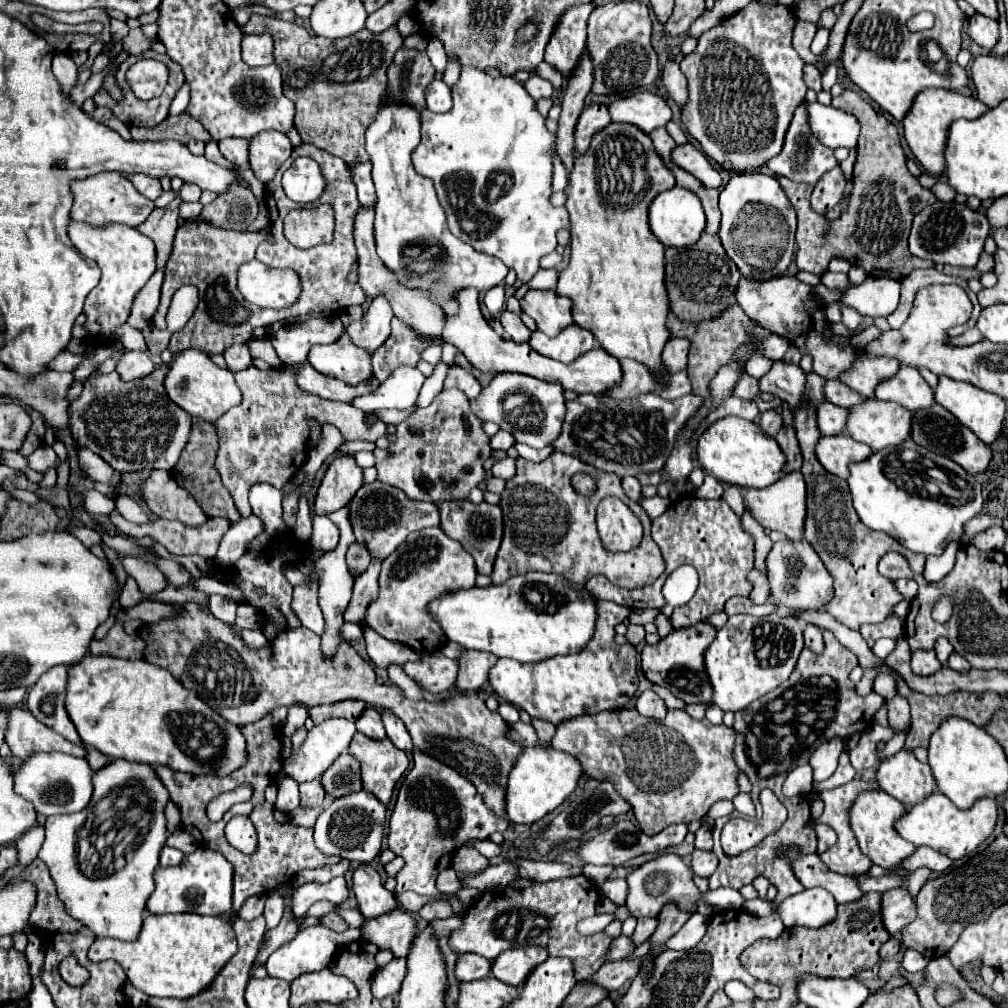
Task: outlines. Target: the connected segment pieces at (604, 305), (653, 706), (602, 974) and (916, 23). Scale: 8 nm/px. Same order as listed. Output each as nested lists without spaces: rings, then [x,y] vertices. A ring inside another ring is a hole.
[[[610,123],[608,127],[600,129],[592,137],[588,151],[574,159],[574,167],[568,175],[568,187],[564,189],[564,193],[566,193],[566,205],[564,207],[570,213],[570,249],[572,249],[572,255],[570,255],[568,267],[560,271],[554,291],[558,295],[572,299],[574,323],[592,331],[594,337],[598,339],[600,347],[604,347],[612,357],[636,359],[636,361],[648,365],[650,371],[660,375],[662,381],[666,381],[668,371],[662,367],[662,361],[660,361],[660,353],[664,349],[664,343],[670,339],[670,333],[664,325],[666,315],[670,311],[668,295],[664,289],[664,245],[656,239],[656,235],[652,235],[652,231],[648,227],[648,205],[652,203],[652,199],[660,191],[674,187],[676,181],[674,181],[672,171],[666,167],[666,163],[660,159],[660,155],[656,155],[656,151],[650,147],[650,143],[652,143],[650,137],[644,135],[644,131],[640,131],[638,127],[632,127],[628,123]],[[630,133],[634,135],[636,143],[648,143],[648,149],[644,151],[646,153],[644,171],[650,175],[650,181],[648,181],[648,191],[640,203],[630,205],[626,209],[620,209],[620,207],[616,209],[610,203],[602,201],[600,183],[596,177],[596,149],[598,149],[598,145],[602,145],[604,137],[608,137],[608,135],[630,135]]]
[[[644,691],[640,693],[640,697],[636,699],[636,709],[644,715],[644,717],[654,717],[654,719],[664,719],[666,713],[668,713],[668,707],[664,705],[664,701],[652,691]]]
[[[620,959],[614,963],[604,963],[604,967],[600,967],[596,975],[584,979],[584,983],[596,983],[612,993],[620,989],[628,979],[634,979],[638,975],[638,969],[640,969],[640,959],[634,959],[634,961]]]
[[[918,13],[908,21],[907,25],[910,31],[925,31],[928,30],[928,27],[934,25],[934,19],[932,19],[930,13]]]

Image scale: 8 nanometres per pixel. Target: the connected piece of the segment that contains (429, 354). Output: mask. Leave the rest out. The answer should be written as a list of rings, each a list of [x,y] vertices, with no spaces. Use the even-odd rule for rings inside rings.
[[[433,345],[426,348],[421,353],[421,359],[435,366],[441,361],[441,353],[441,347],[438,345]]]

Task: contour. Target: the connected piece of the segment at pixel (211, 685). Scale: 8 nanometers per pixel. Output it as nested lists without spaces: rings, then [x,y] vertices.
[[[184,605],[184,613],[176,619],[144,625],[140,635],[146,641],[144,659],[148,663],[168,669],[176,681],[196,691],[208,707],[216,709],[218,715],[234,725],[254,723],[268,711],[294,703],[314,707],[320,703],[360,699],[372,707],[390,709],[404,721],[418,749],[454,767],[472,781],[486,805],[498,817],[504,817],[508,767],[514,765],[522,747],[506,739],[508,723],[496,711],[490,711],[478,695],[458,695],[444,705],[412,701],[394,685],[378,685],[374,667],[364,661],[350,643],[340,643],[336,655],[326,657],[320,647],[320,637],[306,627],[290,629],[266,647],[252,651],[228,625],[202,611],[198,605]]]

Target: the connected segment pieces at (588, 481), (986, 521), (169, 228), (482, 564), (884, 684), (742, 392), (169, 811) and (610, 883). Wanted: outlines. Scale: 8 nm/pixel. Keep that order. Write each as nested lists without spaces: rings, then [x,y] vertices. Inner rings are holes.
[[[574,475],[574,479],[572,479],[572,483],[574,483],[574,487],[576,487],[576,491],[580,491],[580,493],[584,493],[584,495],[590,495],[592,491],[594,491],[594,479],[590,477],[590,475]]]
[[[980,514],[964,525],[963,542],[969,544],[970,540],[979,532],[991,526],[1002,526],[1002,520],[986,514]]]
[[[176,197],[168,207],[152,211],[150,217],[140,227],[136,227],[140,233],[144,233],[146,237],[150,237],[154,241],[158,269],[166,265],[170,251],[172,251],[174,231],[178,229],[178,203],[180,201],[182,199]]]
[[[452,501],[452,503],[440,503],[440,529],[452,537],[454,541],[460,541],[460,545],[474,557],[476,569],[482,575],[492,573],[492,565],[496,559],[496,553],[500,549],[504,523],[502,523],[502,509],[498,505],[490,503],[470,503],[470,501]]]
[[[880,675],[874,681],[874,691],[882,695],[886,701],[890,701],[896,695],[896,679],[890,675]]]
[[[744,371],[744,379],[740,379],[740,383],[736,383],[736,391],[732,395],[742,401],[752,401],[758,395],[758,379],[746,375],[746,371]]]
[[[172,801],[166,805],[166,821],[168,821],[168,833],[174,833],[180,825],[180,811]]]
[[[608,879],[598,887],[610,901],[614,901],[616,905],[624,905],[626,901],[626,881],[624,879]]]

